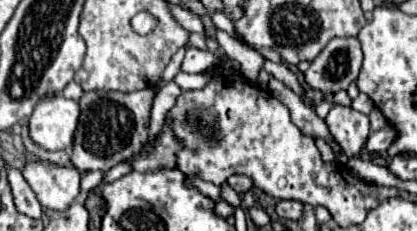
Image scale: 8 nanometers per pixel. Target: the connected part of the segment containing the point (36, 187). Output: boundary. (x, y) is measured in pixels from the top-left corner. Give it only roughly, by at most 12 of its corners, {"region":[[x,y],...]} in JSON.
{"region":[[31,161],[23,177],[43,209],[67,209],[79,171]]}

